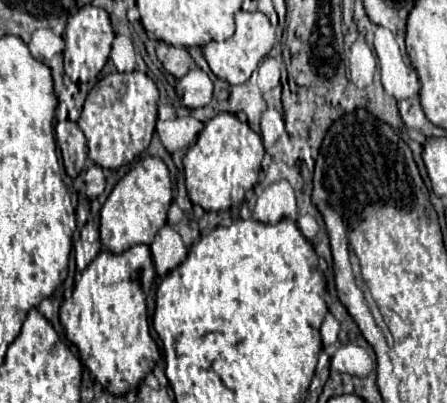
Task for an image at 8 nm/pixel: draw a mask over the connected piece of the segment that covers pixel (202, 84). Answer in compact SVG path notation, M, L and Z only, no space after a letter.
M192 67L188 71L188 75L184 75L178 81L176 91L178 91L184 107L190 107L190 109L206 107L212 99L212 81L208 79L208 75L202 69Z

